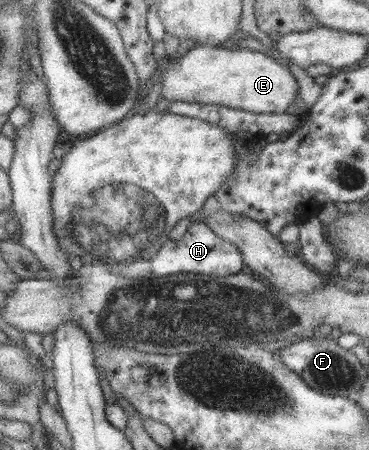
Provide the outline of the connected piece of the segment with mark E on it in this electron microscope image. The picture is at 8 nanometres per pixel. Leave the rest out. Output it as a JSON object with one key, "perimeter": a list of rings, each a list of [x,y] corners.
{"perimeter":[[[195,45],[181,58],[168,58],[160,65],[160,95],[169,101],[195,101],[223,105],[255,114],[283,113],[297,94],[297,82],[285,65],[273,60],[270,53],[251,52],[245,48]]]}

